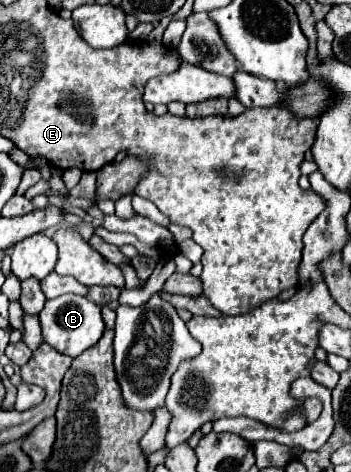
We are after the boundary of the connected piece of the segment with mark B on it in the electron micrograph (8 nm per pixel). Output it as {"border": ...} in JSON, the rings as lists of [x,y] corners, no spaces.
{"border":[[[60,295],[52,301],[46,301],[40,313],[40,323],[42,323],[44,341],[68,357],[78,357],[80,353],[96,345],[106,329],[102,321],[100,305],[88,301],[86,297],[78,297],[78,295]]]}

